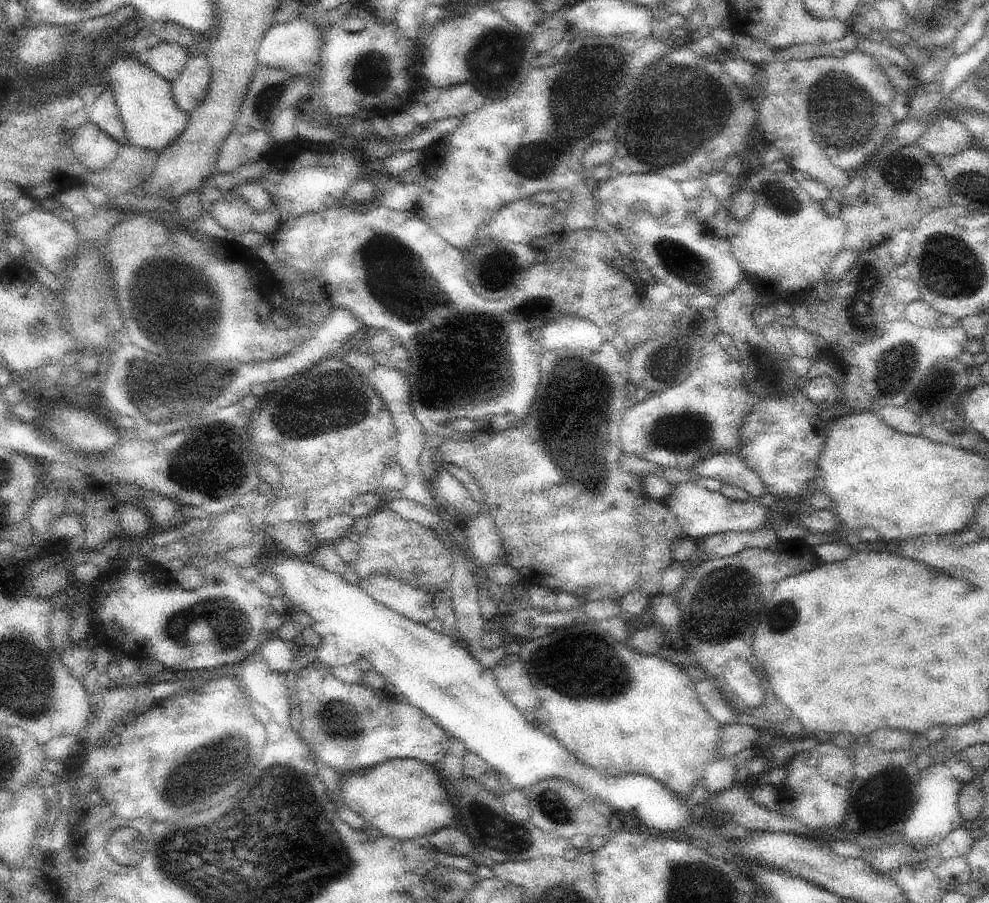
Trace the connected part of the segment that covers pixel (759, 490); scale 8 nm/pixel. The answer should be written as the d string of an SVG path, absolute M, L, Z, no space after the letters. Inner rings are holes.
M717 452L713 456L705 456L705 460L699 460L693 466L689 476L721 480L723 484L731 484L745 490L753 498L763 496L767 492L757 478L757 472L747 468L743 458L733 452Z

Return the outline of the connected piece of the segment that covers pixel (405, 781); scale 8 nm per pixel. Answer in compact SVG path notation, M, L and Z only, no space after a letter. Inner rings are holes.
M395 758L371 768L345 772L339 786L339 806L359 814L367 826L375 826L383 836L395 840L427 838L437 852L447 856L471 856L473 842L453 824L453 808L447 802L439 768L413 758Z

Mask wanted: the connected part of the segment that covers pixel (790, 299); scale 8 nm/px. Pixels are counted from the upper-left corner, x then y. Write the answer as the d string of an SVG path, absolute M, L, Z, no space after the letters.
M767 164L749 170L741 184L755 194L755 210L745 222L739 222L737 232L729 238L729 246L747 280L757 292L791 306L805 304L809 308L833 300L839 288L839 276L833 276L831 262L845 250L843 236L847 232L847 222L841 214L823 212L823 202L813 200L793 180L791 172L771 172Z

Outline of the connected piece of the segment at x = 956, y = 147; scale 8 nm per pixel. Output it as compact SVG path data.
M939 116L931 122L929 128L917 138L917 144L923 152L927 152L931 158L941 156L953 156L969 148L973 142L971 132L965 128L961 120L955 116Z

